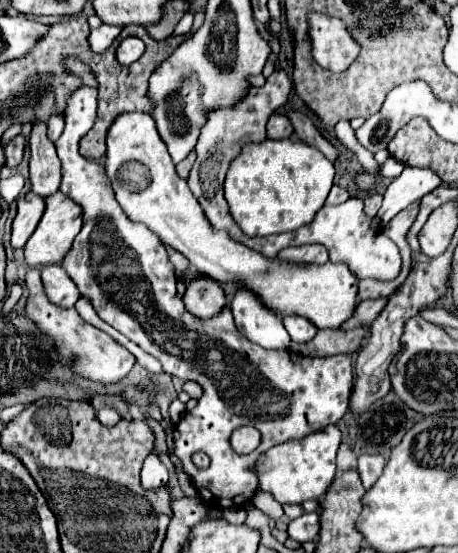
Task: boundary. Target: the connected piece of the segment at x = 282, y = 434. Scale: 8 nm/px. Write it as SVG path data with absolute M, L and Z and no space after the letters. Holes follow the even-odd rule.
M79 87L73 91L65 107L65 129L55 141L55 149L63 165L61 191L81 205L83 227L61 265L81 295L91 299L97 315L105 323L157 357L165 373L183 381L195 381L203 387L203 397L197 407L183 413L175 425L175 455L181 459L197 491L205 491L205 503L209 507L239 507L259 487L253 465L263 451L287 439L321 431L345 415L353 387L351 355L305 357L285 349L263 349L239 333L233 325L229 305L213 319L201 321L193 317L177 295L177 281L173 279L175 267L161 239L143 223L133 223L121 211L121 205L113 199L109 179L105 179L105 167L79 155L79 139L93 127L95 117L97 89ZM243 425L253 425L261 431L261 445L249 455L237 455L229 445L231 431ZM195 451L209 455L211 463L207 469L197 469L191 463Z

